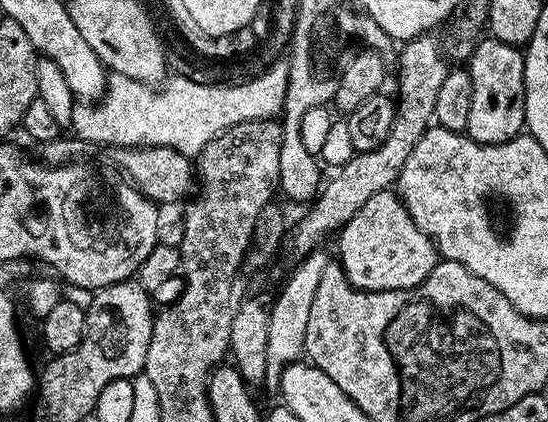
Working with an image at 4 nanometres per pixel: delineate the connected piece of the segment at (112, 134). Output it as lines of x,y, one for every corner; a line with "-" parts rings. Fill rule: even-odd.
281,58
260,73
261,76
253,75
240,85
200,85
188,77
173,75
157,88
112,74
95,106
78,106
74,110
70,128
76,138
97,146
105,144
111,150
173,148
183,156
196,158
216,135
230,126
281,115
280,107
285,107
288,89
288,60

